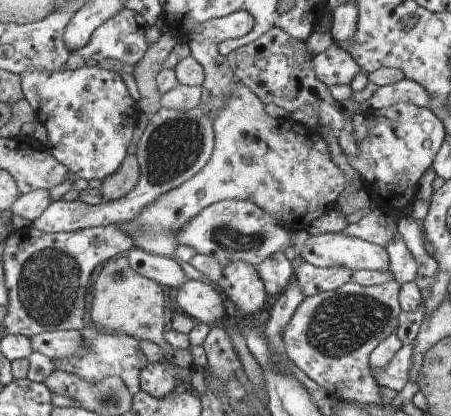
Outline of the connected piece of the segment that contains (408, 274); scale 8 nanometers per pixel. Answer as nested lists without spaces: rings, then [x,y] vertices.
[[[402,236],[385,249],[390,255],[390,271],[393,278],[401,285],[414,281],[419,274],[419,262],[416,262],[415,255]]]

